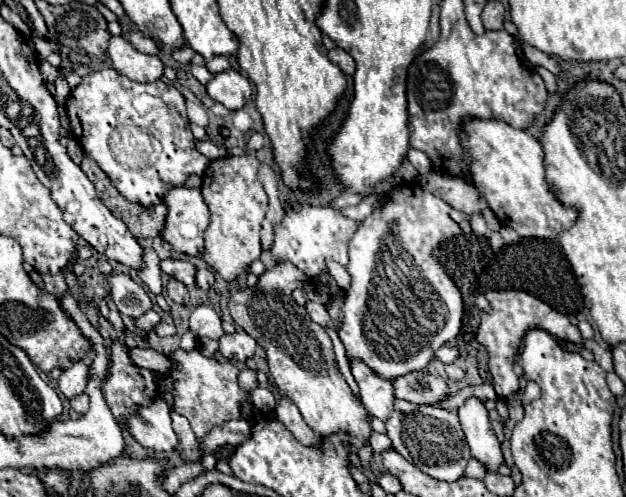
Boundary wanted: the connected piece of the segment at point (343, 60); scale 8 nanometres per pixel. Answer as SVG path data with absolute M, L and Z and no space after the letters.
M334 48L334 50L330 50L328 52L328 58L344 72L344 74L348 74L348 76L352 76L352 72L354 72L354 60L352 60L352 56L348 56L342 48Z

